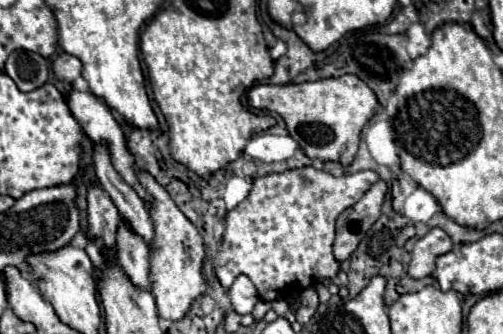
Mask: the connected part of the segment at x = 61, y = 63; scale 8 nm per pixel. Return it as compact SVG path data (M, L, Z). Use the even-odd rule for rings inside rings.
M62 52L52 60L52 72L60 82L72 84L82 74L82 62L76 56Z

